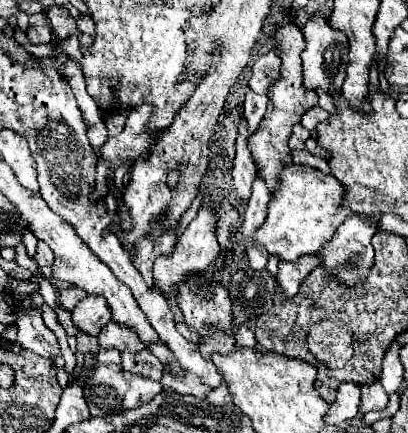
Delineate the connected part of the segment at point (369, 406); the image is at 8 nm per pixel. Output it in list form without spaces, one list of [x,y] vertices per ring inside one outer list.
[[[373,382],[373,384],[365,384],[361,386],[361,406],[359,412],[371,412],[371,410],[383,410],[388,403],[388,394],[385,388],[381,386],[381,382]]]

